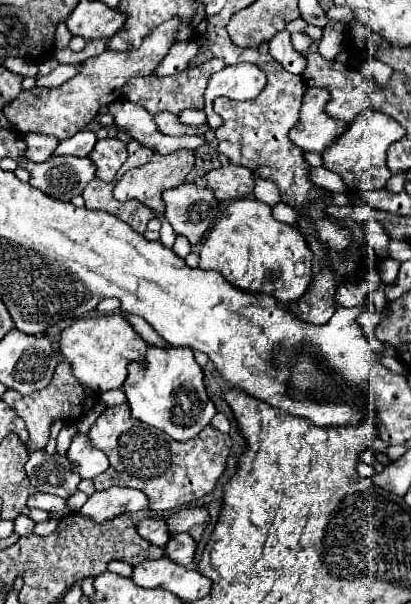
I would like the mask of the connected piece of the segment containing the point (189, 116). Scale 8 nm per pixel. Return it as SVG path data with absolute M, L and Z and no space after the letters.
M182 111L180 121L186 125L202 125L206 123L206 113L204 111Z

